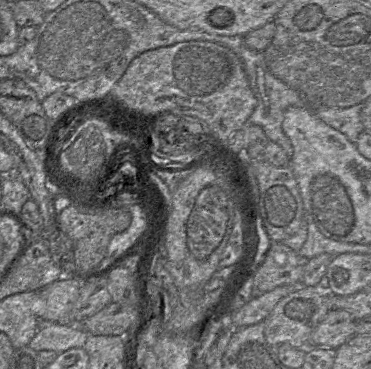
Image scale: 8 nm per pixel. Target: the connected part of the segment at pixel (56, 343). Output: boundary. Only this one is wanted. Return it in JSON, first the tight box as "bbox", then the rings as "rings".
{"bbox":[28,321,89,353],"rings":[[[39,321],[39,328],[28,344],[36,352],[53,350],[62,353],[71,348],[83,347],[89,332],[71,325],[53,321]]]}

